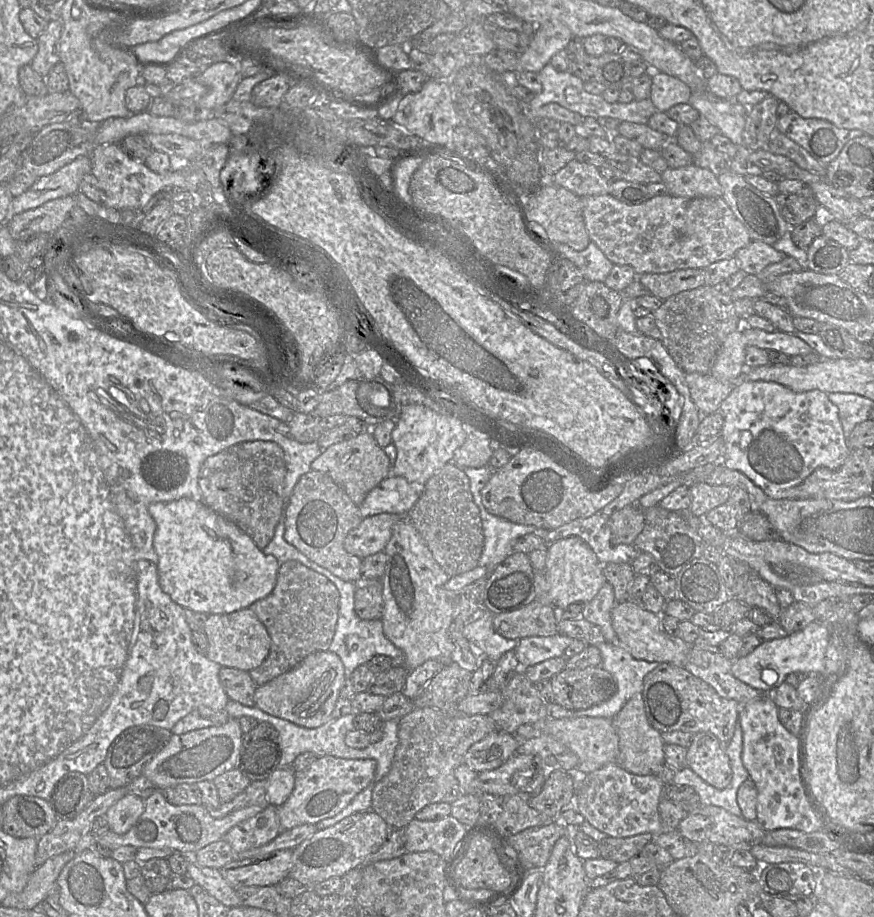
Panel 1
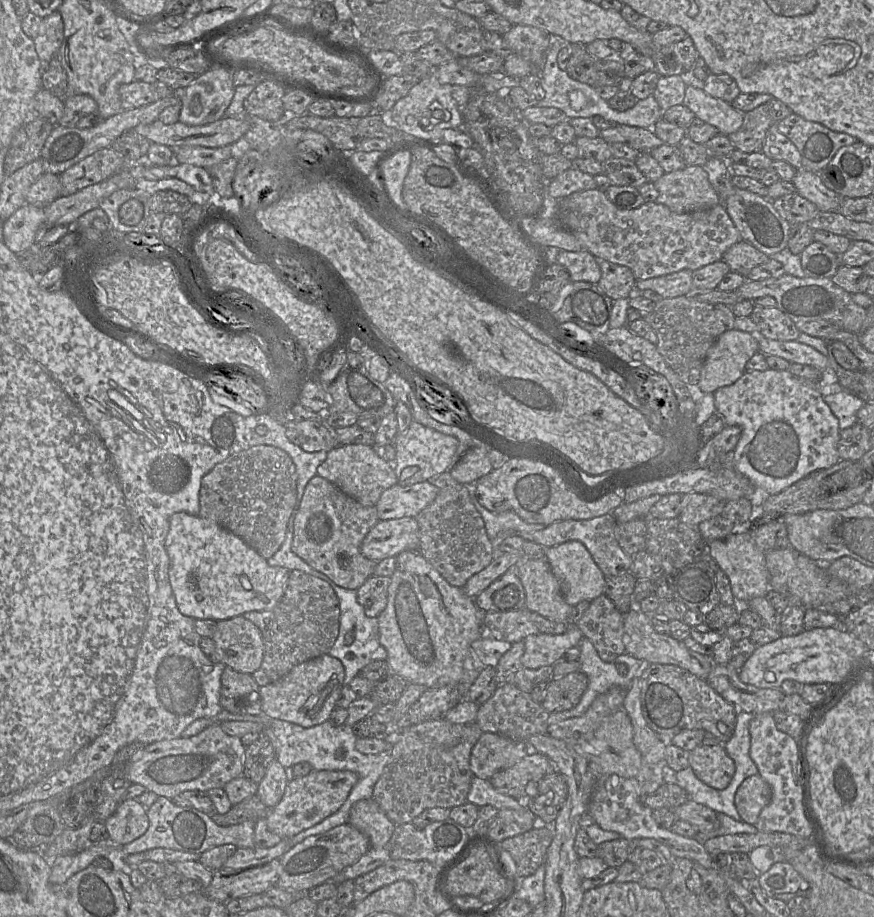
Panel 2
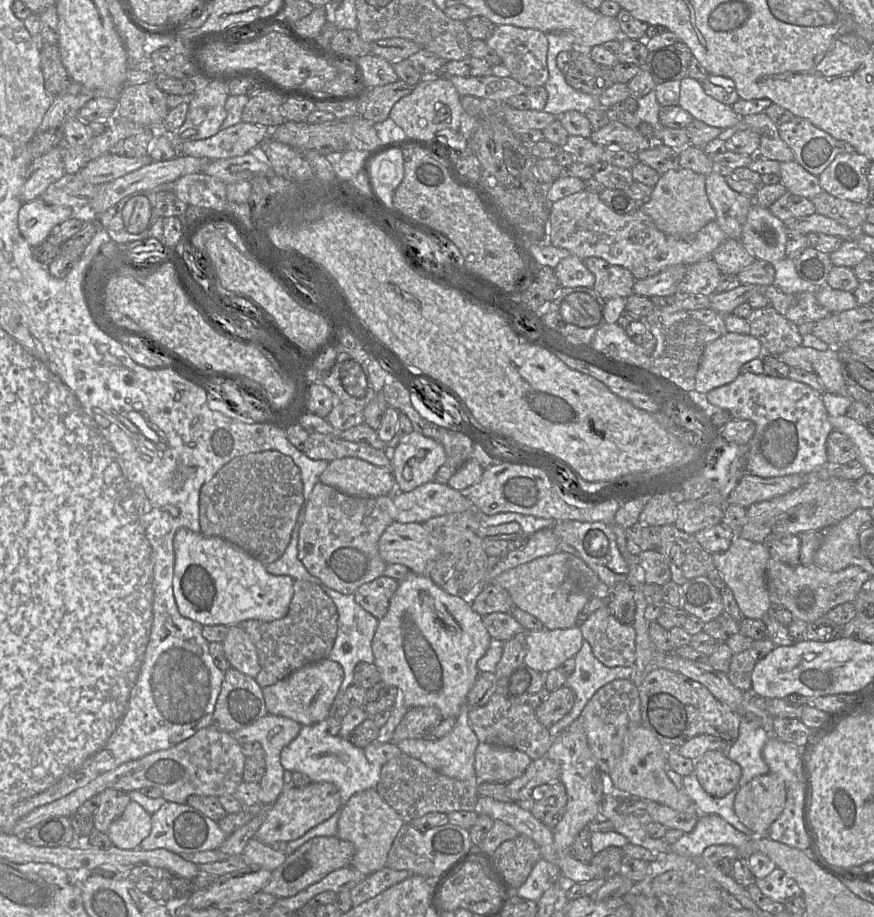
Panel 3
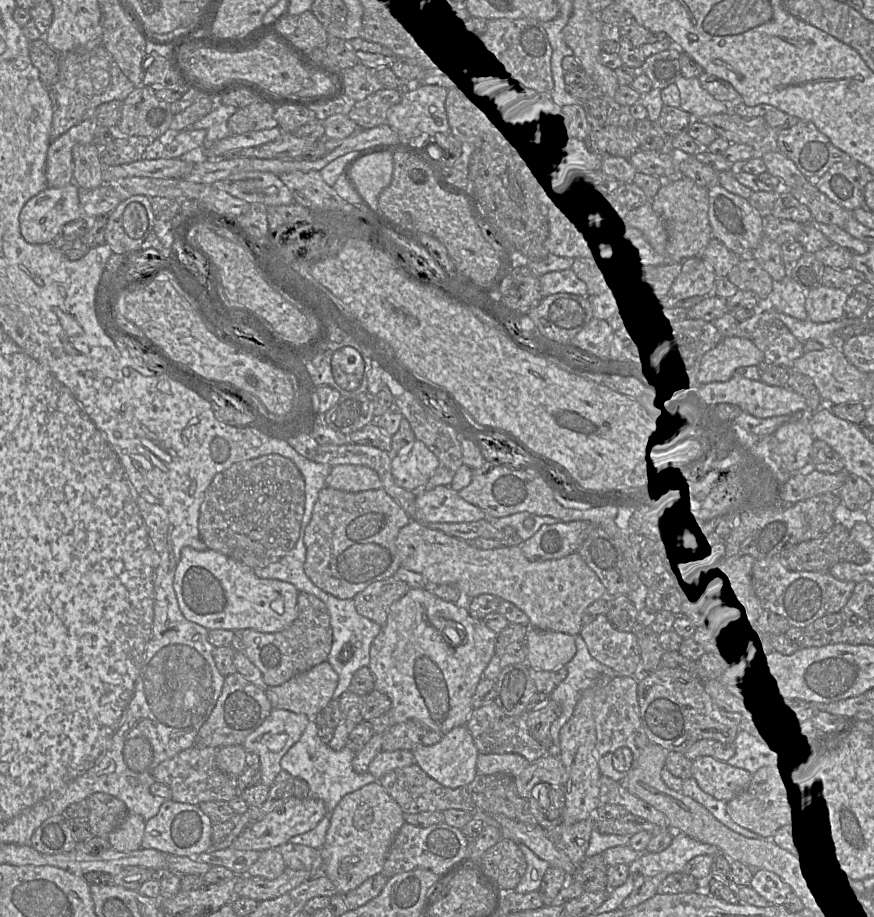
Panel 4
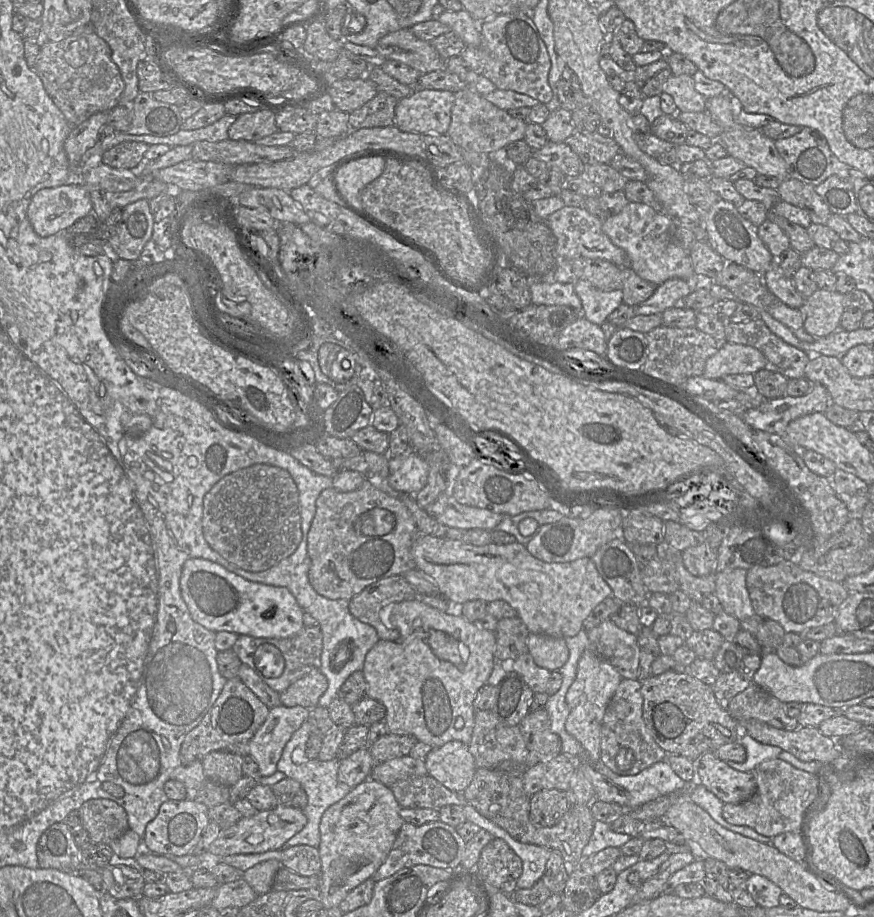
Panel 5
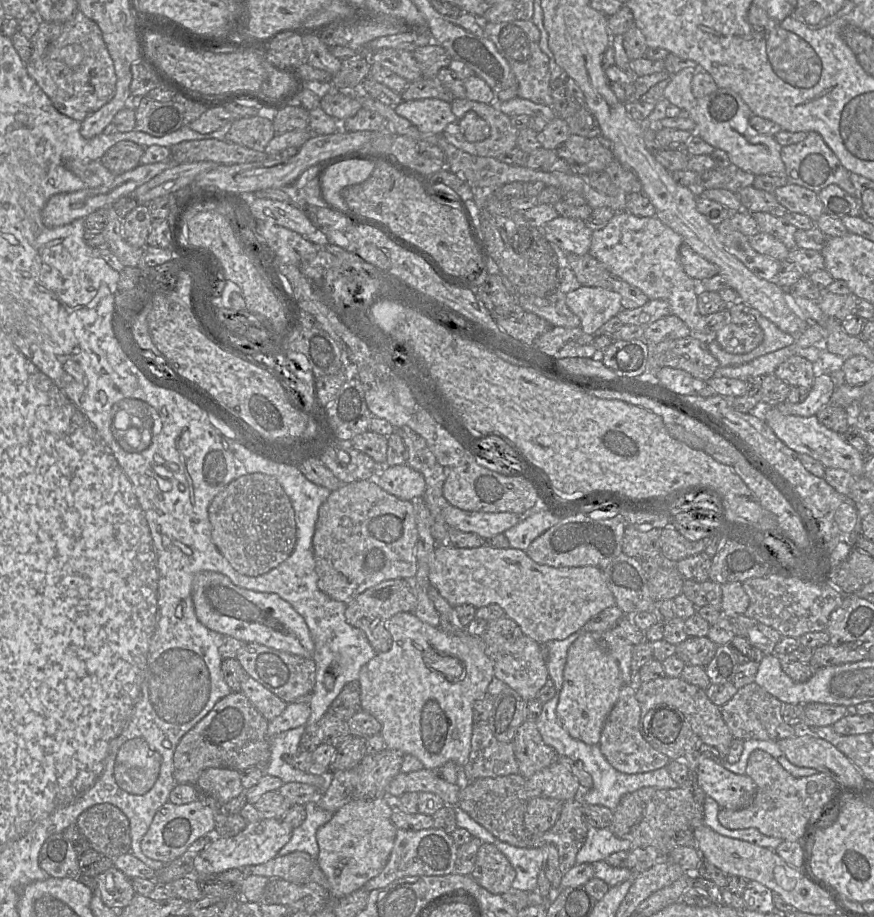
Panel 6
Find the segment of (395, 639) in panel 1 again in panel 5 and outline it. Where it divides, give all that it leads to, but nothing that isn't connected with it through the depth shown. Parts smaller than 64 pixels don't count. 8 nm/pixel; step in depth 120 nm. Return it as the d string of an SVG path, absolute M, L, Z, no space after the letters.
M417 596L411 600L391 603L385 606L381 610L380 615L380 619L384 625L386 625L389 629L395 629L399 632L399 638L396 641L379 639L367 653L362 672L367 683L366 696L380 702L386 709L384 721L386 723L388 733L412 736L418 742L423 742L432 748L440 747L453 740L460 741L468 745L474 729L474 715L476 712L474 700L478 691L483 686L488 684L488 679L494 671L497 663L495 658L496 637L494 632L482 629L475 623L467 621L456 609L451 611L440 611L426 605Z

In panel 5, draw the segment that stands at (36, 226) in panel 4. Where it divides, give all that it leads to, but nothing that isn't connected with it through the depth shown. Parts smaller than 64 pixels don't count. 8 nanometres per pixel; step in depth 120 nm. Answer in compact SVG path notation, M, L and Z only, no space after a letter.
M73 182L37 191L30 201L27 215L36 234L40 237L48 237L65 232L75 222L91 214L92 211L93 205L87 187L82 183Z

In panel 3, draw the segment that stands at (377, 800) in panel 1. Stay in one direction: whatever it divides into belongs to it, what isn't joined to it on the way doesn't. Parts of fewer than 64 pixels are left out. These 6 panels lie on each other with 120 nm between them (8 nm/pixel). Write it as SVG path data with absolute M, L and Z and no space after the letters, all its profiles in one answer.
M402 753L382 766L376 790L404 823L410 823L430 812L474 811L478 784L476 775L466 780L450 778Z

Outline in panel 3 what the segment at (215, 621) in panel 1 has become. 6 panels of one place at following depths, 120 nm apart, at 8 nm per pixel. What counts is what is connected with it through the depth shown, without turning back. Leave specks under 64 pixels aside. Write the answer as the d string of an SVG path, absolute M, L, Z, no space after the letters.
M241 625L229 626L222 644L225 657L231 667L255 679L260 672L257 649Z

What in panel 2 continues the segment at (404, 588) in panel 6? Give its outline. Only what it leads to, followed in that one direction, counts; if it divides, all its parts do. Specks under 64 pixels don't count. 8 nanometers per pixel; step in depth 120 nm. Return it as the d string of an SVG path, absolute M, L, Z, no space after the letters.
M372 575L356 590L366 616L378 617L387 605L390 577Z

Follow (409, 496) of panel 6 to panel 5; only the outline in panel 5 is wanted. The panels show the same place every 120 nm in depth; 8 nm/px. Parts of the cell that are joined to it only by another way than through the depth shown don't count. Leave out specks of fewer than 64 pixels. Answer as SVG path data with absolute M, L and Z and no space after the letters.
M411 446L404 454L389 460L388 482L398 491L417 494L425 487L428 476L428 462L413 451Z

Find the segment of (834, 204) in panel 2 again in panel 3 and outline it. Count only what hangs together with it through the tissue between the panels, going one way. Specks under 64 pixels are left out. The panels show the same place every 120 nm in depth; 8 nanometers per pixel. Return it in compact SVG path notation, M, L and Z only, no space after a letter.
M795 161L781 162L779 170L780 182L788 192L812 200L822 190L819 178L810 174Z

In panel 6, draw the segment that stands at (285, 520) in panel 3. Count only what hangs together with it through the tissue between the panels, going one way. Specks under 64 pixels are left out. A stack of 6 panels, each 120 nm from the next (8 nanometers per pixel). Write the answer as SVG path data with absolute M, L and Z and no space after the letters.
M251 473L233 480L209 506L212 540L230 565L239 573L259 576L278 566L297 542L295 511L276 478Z

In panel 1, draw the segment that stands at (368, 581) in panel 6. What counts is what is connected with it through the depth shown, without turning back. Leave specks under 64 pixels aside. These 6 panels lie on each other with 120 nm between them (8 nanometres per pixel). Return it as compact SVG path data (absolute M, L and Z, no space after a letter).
M310 470L302 475L291 493L286 507L286 542L319 566L327 569L338 578L359 583L362 559L353 556L344 549L343 542L347 534L356 528L363 516L346 492L327 474Z

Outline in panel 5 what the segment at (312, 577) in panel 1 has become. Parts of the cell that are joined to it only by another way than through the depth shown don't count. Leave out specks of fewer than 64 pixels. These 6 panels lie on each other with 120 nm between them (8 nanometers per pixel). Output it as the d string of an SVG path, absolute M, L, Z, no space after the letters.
M304 613L304 626L294 636L279 639L239 635L231 650L242 664L249 666L270 688L281 693L314 669L320 669L322 647L323 636L318 623Z

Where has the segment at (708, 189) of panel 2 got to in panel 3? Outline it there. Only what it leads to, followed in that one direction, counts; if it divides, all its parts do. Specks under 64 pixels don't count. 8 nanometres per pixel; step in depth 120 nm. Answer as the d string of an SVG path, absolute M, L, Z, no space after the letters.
M681 167L661 174L650 200L639 210L647 214L660 231L680 239L693 237L716 218L706 193L706 176Z

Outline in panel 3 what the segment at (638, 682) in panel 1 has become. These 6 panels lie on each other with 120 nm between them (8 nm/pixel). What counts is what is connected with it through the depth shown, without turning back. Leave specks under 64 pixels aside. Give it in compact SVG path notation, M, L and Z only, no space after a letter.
M583 640L582 647L574 659L574 671L567 677L564 685L574 691L575 702L571 711L548 729L552 738L567 729L580 716L588 701L602 686L616 679L632 681L634 677L634 665L628 667L604 666L594 656L587 640Z

